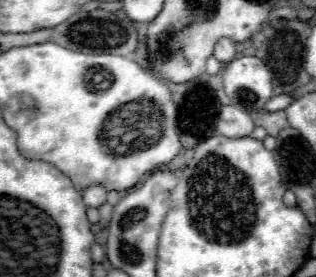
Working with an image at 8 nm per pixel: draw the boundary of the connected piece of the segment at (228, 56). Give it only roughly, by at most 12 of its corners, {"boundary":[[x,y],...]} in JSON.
{"boundary":[[221,38],[215,46],[219,62],[231,62],[237,56],[235,42]]}

